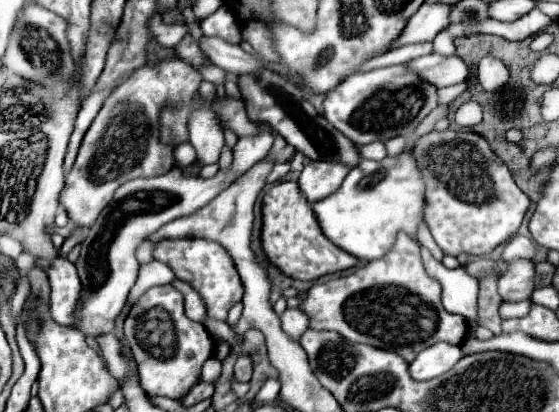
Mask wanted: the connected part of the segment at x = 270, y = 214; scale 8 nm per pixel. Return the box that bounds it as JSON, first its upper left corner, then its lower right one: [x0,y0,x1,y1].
[262,181,358,281]

